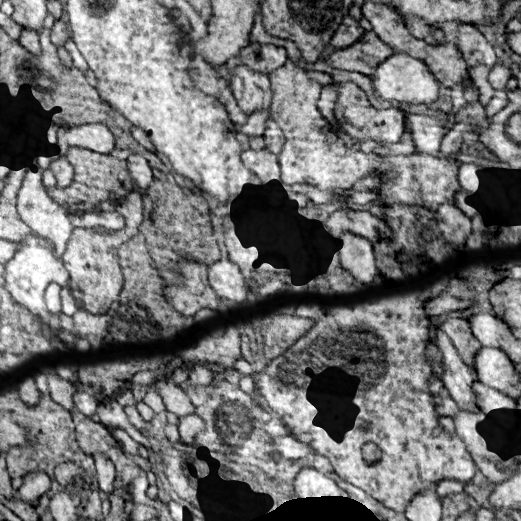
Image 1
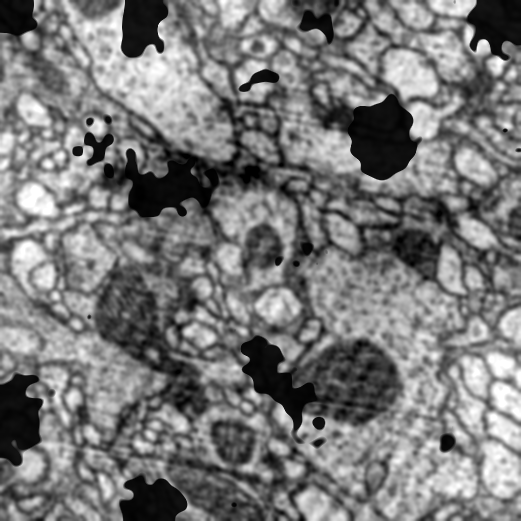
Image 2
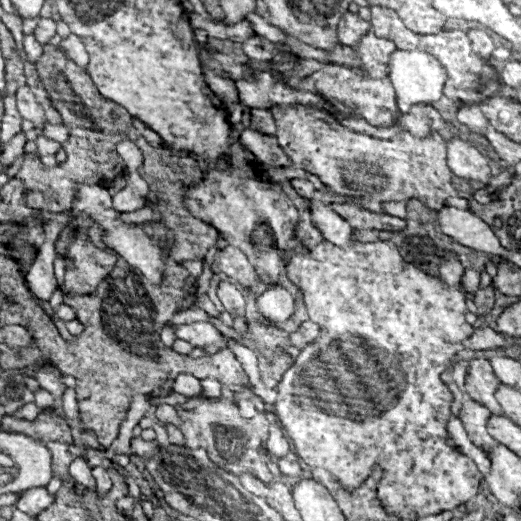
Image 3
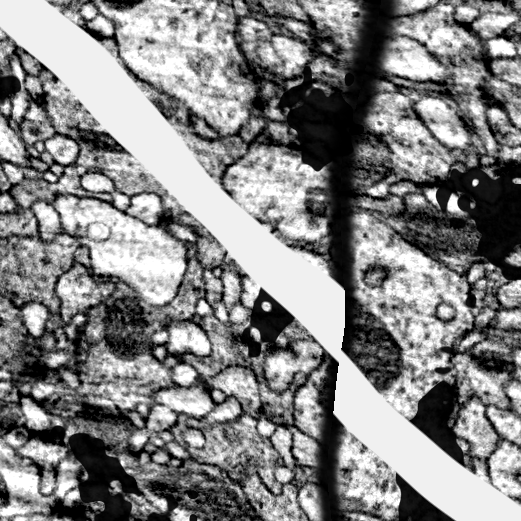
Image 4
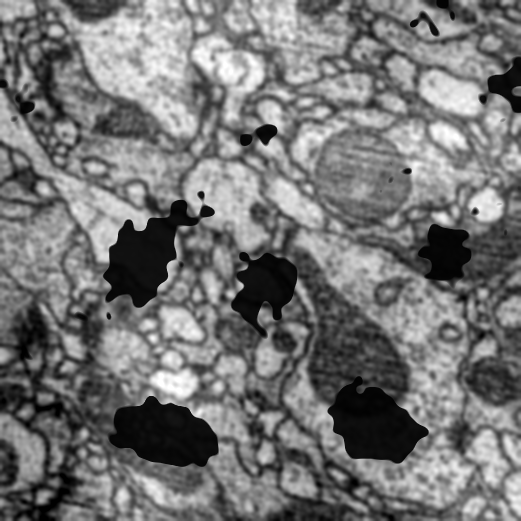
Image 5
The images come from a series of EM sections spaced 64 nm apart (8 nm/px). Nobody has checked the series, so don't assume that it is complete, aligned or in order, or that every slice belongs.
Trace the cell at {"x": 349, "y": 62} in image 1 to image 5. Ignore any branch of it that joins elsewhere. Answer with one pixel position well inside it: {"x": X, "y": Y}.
{"x": 401, "y": 69}

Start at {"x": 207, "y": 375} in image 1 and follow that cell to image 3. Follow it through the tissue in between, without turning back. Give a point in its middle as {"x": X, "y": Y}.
{"x": 212, "y": 387}

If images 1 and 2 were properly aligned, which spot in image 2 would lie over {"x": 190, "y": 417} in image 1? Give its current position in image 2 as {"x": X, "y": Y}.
{"x": 195, "y": 439}

